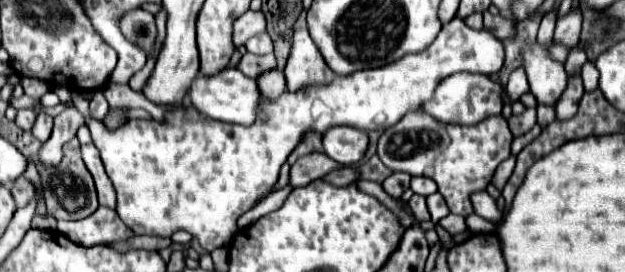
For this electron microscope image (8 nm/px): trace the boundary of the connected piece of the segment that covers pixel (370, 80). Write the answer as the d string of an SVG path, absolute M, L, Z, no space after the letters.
M455 17L441 27L437 39L425 51L405 55L405 59L389 63L389 67L355 71L353 75L337 77L331 85L307 87L297 93L285 91L275 101L267 101L263 97L259 117L251 127L219 123L193 109L177 109L175 113L165 115L165 123L157 123L155 119L131 119L117 131L109 131L101 121L95 121L90 116L89 101L83 99L78 92L73 95L72 103L85 115L87 126L93 135L93 143L101 153L109 179L113 181L113 187L117 191L117 215L121 217L121 221L135 235L169 237L175 231L185 229L199 239L201 247L207 253L211 253L213 249L227 245L237 233L237 219L273 191L281 165L297 147L305 131L315 129L323 133L335 125L351 125L363 131L387 129L397 123L405 113L419 109L425 101L429 101L435 93L435 87L445 77L459 71L495 75L501 69L503 59L505 51L499 39L495 39L487 31L475 31L467 27L463 19Z

